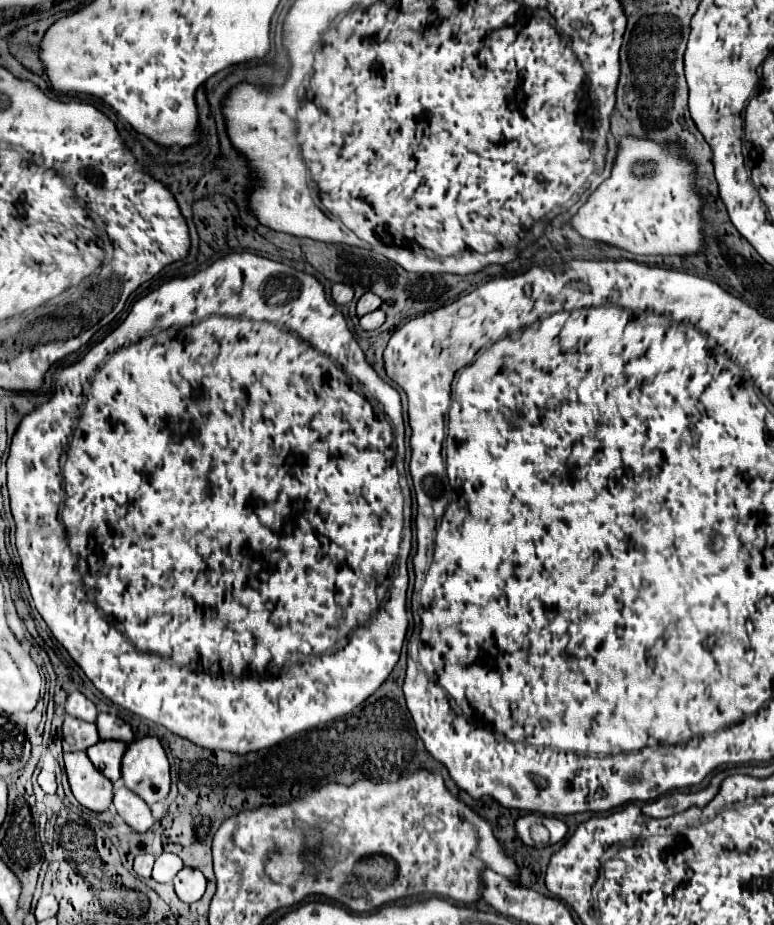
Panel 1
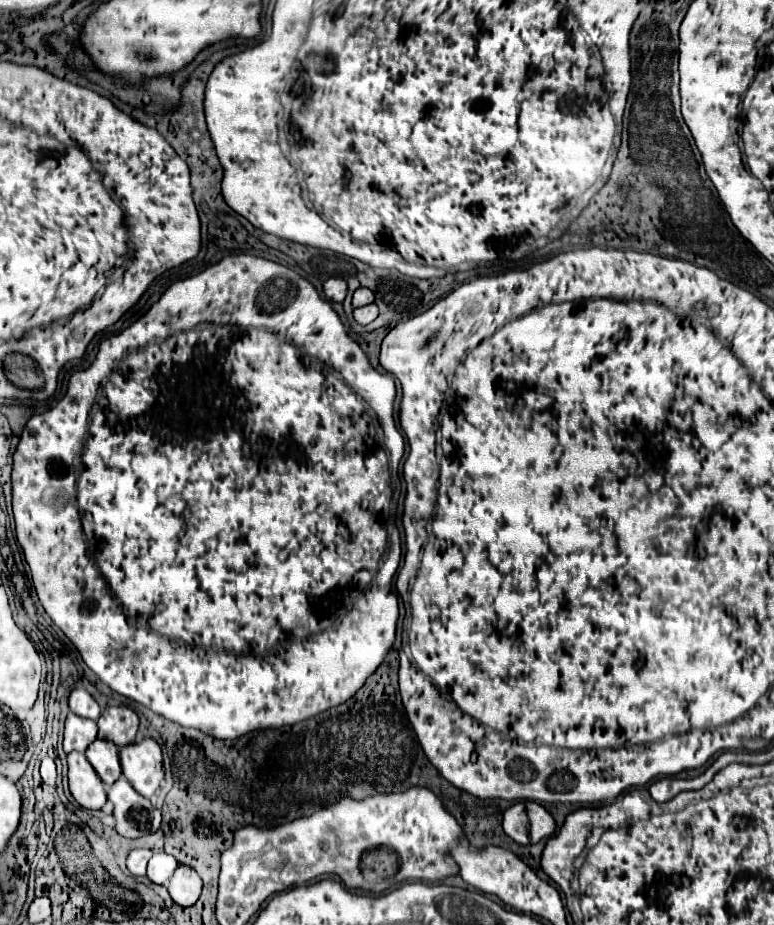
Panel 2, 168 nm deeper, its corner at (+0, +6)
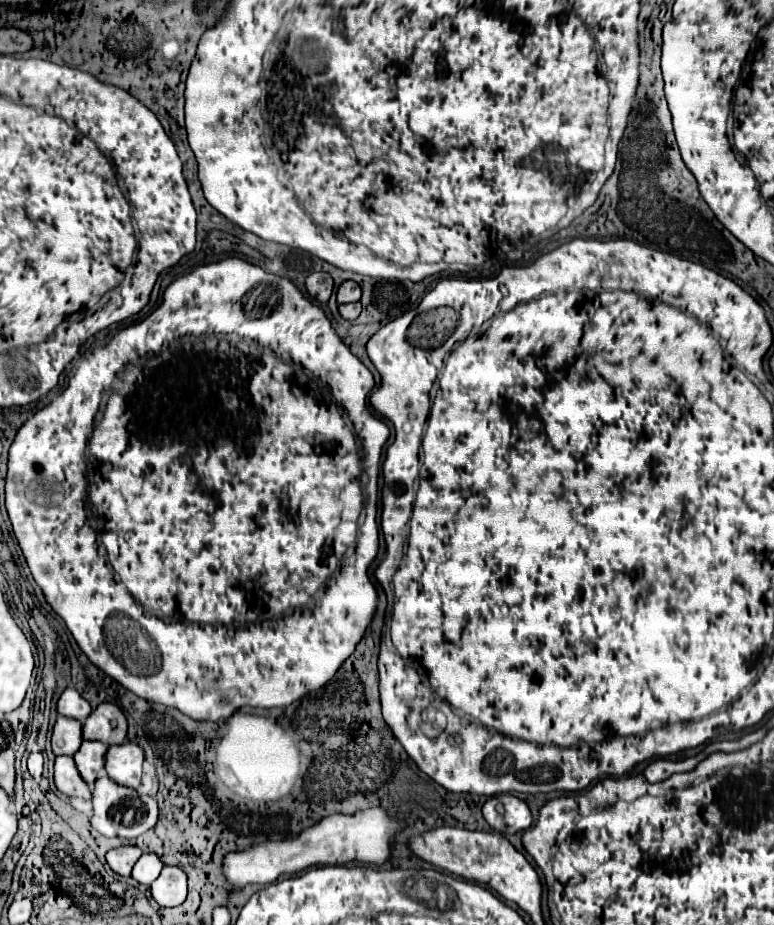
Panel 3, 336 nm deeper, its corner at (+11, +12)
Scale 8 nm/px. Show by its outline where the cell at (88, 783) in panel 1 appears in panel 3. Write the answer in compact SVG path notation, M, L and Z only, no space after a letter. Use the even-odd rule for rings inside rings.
M56 757L54 783L56 783L58 791L62 791L66 795L74 795L74 797L80 797L80 799L92 797L92 791L84 783L84 779L78 775L78 769L76 769L72 757Z

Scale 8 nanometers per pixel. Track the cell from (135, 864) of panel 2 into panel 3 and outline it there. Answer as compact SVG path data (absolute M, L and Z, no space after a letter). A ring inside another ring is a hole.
M122 846L117 849L112 849L106 854L106 860L112 871L122 873L124 877L130 875L130 869L133 868L136 861L142 855L142 851L137 846Z

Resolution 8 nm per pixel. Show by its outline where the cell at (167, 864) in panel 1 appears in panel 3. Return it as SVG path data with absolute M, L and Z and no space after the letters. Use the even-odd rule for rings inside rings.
M144 853L144 855L136 861L136 865L134 865L134 869L132 869L132 879L136 879L140 885L152 885L152 881L158 879L162 867L164 867L164 863L160 861L158 855L154 855L154 853Z

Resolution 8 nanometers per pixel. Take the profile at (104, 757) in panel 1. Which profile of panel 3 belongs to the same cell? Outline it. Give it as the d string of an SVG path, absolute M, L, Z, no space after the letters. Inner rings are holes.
M82 741L82 747L76 751L76 767L88 785L92 785L96 781L96 775L104 769L104 753L106 745L98 741Z

